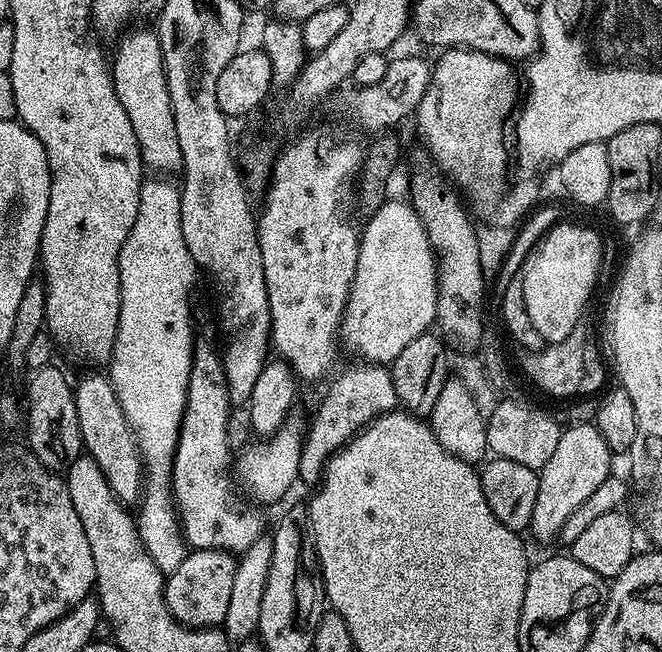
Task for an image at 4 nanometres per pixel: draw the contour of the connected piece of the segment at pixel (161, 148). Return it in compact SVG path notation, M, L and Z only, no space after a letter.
M155 27L135 28L119 37L116 57L111 57L114 90L118 94L118 102L122 102L122 110L126 110L126 118L130 118L130 126L134 126L134 138L138 138L140 156L145 165L149 169L157 168L160 174L179 173L184 159L182 146L178 142L178 130L174 128L174 110L166 82L162 42Z

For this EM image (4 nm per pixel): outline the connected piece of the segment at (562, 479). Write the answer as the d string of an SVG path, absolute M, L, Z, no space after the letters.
M595 423L576 424L573 428L565 427L558 438L558 446L554 454L546 462L546 466L538 469L538 498L534 502L534 514L530 525L530 533L536 540L553 540L559 537L563 523L606 478L613 475L612 460L614 454L606 446L606 438L598 434Z

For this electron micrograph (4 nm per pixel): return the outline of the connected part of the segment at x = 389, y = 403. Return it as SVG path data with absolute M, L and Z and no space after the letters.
M371 362L355 363L356 364L350 365L349 368L342 369L341 372L329 382L328 389L325 390L324 397L321 398L320 405L317 406L316 413L313 414L312 421L309 422L308 428L306 424L306 431L303 433L302 443L300 446L300 461L298 462L298 470L300 471L299 479L301 481L305 480L308 484L315 485L317 481L319 481L320 477L324 475L324 468L328 464L329 458L331 458L331 456L335 454L339 448L343 448L344 445L347 444L348 441L360 431L360 429L365 428L366 425L368 425L368 423L372 420L375 420L376 417L386 414L387 412L391 412L397 407L398 401L396 399L396 391L394 390L394 382L392 381L391 371L389 371L389 369L382 364L373 364Z

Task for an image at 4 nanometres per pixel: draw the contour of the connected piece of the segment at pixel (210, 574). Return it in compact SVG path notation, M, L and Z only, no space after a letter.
M217 548L189 551L178 570L167 573L164 581L164 601L170 614L188 628L215 628L223 625L234 587L237 557Z

